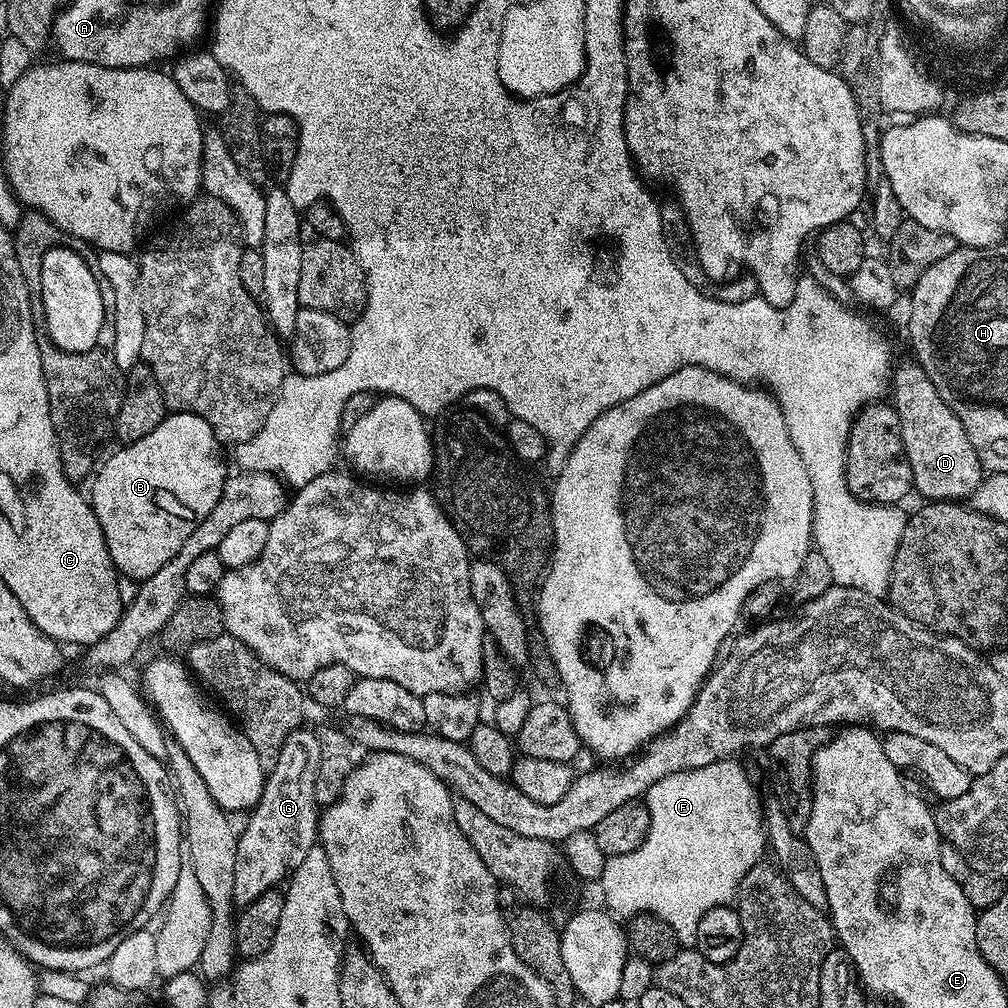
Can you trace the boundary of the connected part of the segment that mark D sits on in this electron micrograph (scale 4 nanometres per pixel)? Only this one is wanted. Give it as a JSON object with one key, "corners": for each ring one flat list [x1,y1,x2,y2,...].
{"corners":[[915,362,900,364,897,368,895,365,890,376,890,396,891,392,890,403,902,426,904,453,910,462,913,489,917,493,920,491,928,502,960,502,971,497,982,479,980,459,958,414,946,406,926,370]]}

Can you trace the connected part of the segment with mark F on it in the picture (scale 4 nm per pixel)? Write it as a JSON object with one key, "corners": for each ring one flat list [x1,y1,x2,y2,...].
{"corners":[[736,758,710,762,710,766,698,766,685,772,670,774,666,778,662,778,662,782,654,782,654,786,650,786,650,790,646,794,648,806,648,833,646,838,632,852,627,852,621,856,609,856,604,861,602,878,598,881,598,888,604,895,605,902,608,903,606,908,609,913,615,914,617,917,624,916,623,918,631,918,641,914,662,918,662,922,666,922,675,930,680,945,688,950,695,949,698,922,702,918,702,914,706,914,706,910,714,910,723,904,731,905,737,899,742,878,746,878,746,870,750,870,755,864,761,863,763,856,760,855,763,852,765,855,766,852,762,812,758,804,756,808,756,792,752,789,752,784,748,781,748,776,744,773,744,768,739,764,740,762]]}

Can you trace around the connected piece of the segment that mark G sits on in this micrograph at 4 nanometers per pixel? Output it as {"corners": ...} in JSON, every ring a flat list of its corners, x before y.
{"corners":[[301,726,290,733,286,742,282,742,282,750,276,759,276,765,267,773,262,790,262,798,251,809,247,817,248,825,244,832,239,833,236,842,236,857,234,858,234,894,232,903,243,906,254,902,266,894,266,890,283,885,291,876,292,871,310,854,310,850,318,844,318,805,314,798,314,782,318,774,318,750,320,738,315,731,307,732,307,727]]}

